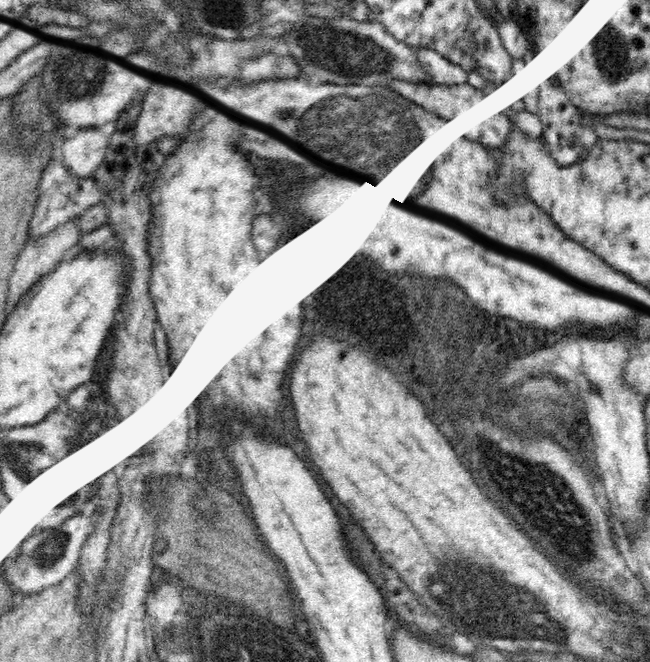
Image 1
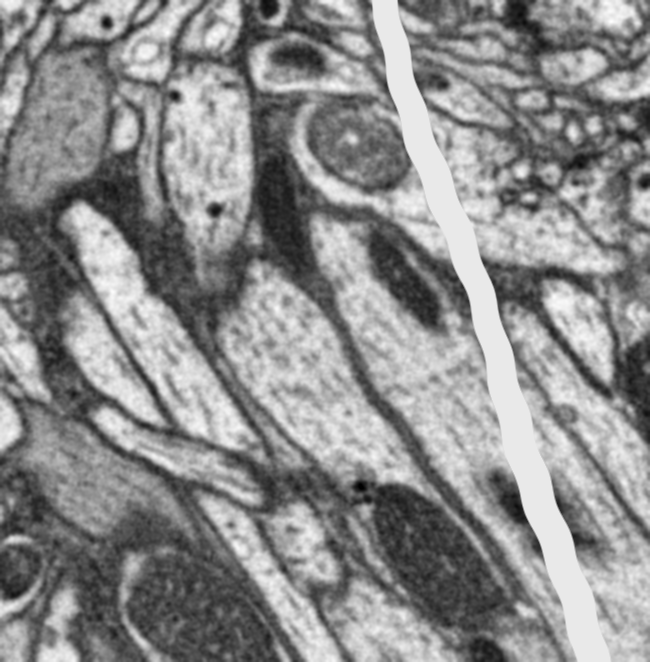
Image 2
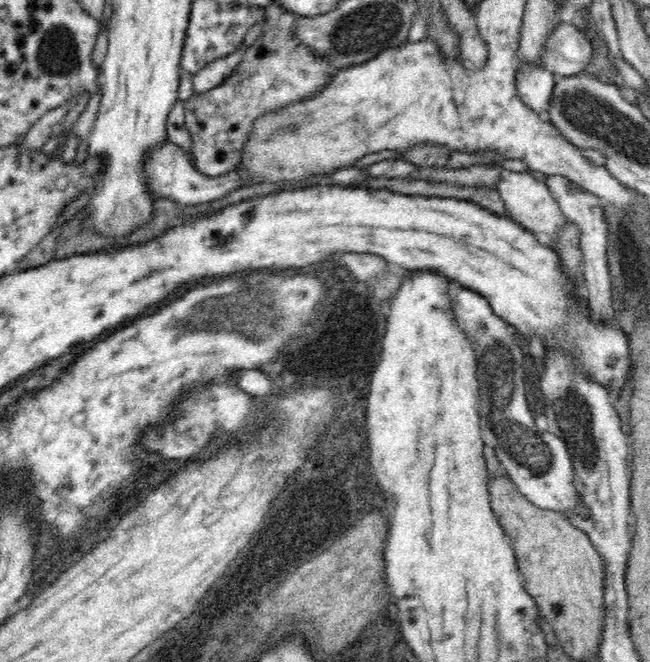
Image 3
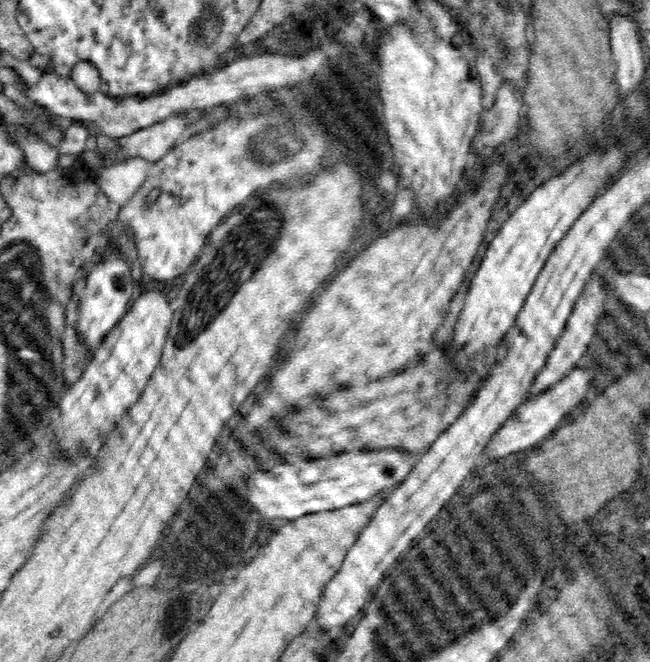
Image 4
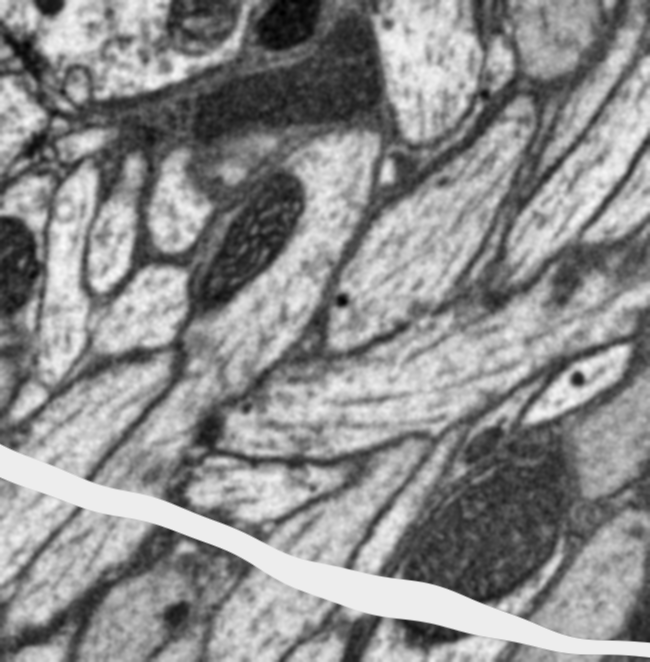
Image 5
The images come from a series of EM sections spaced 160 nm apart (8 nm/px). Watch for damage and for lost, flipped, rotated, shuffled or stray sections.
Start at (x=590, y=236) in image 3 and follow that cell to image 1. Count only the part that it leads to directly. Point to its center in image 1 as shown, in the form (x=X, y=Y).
(x=85, y=150)

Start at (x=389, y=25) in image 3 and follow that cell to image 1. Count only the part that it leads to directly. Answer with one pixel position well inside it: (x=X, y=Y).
(x=356, y=53)

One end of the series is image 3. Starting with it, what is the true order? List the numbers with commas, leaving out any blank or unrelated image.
3, 1, 2, 4, 5

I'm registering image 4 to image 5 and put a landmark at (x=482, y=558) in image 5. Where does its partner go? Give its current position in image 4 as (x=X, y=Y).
(x=475, y=572)

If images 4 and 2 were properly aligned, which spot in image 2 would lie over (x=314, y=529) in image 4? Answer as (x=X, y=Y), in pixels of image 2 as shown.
(x=319, y=538)

